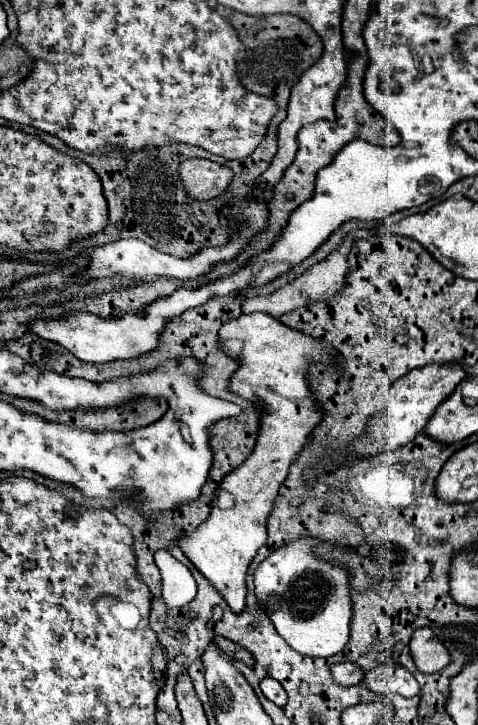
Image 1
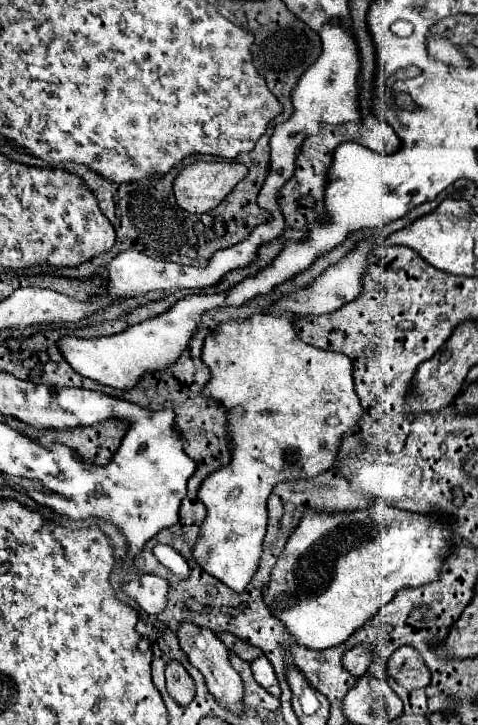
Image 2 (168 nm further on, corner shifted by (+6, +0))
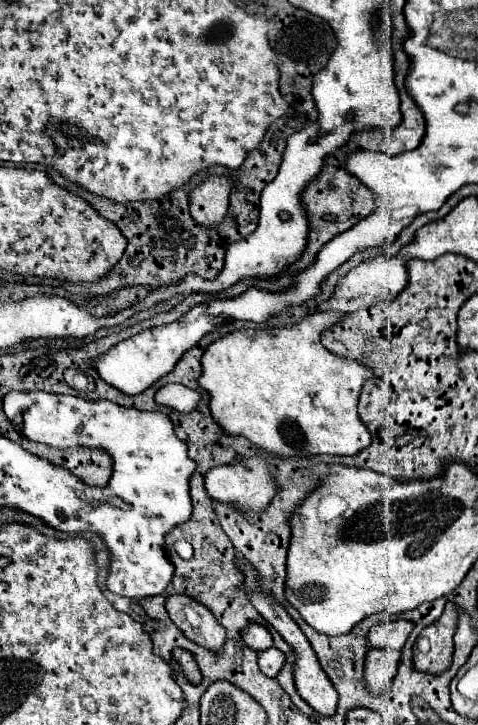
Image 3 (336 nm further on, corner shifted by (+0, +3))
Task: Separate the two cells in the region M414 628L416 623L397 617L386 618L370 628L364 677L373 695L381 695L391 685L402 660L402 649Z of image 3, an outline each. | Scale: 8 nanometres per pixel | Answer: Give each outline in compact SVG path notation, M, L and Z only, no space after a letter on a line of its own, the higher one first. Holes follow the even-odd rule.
M386 618L383 622L370 628L368 637L369 648L392 648L402 650L412 635L416 623L410 620Z
M369 648L365 655L364 677L368 690L381 695L397 674L402 660L402 650L392 648Z

